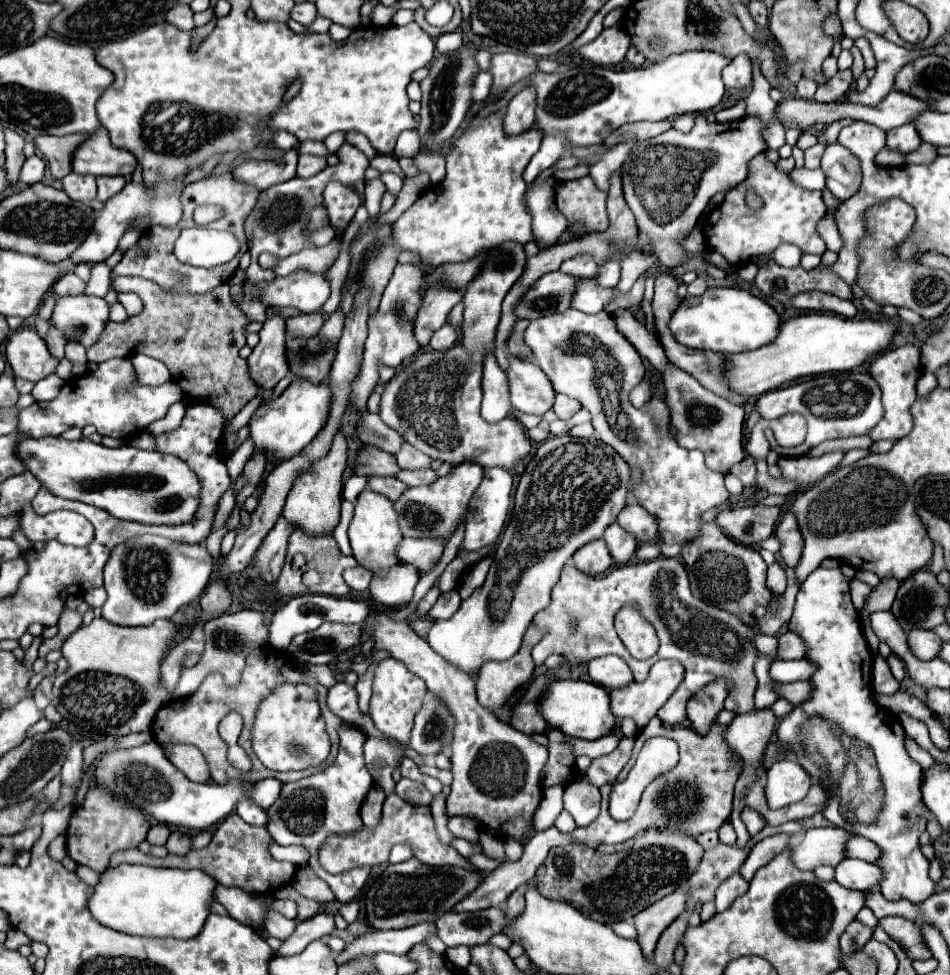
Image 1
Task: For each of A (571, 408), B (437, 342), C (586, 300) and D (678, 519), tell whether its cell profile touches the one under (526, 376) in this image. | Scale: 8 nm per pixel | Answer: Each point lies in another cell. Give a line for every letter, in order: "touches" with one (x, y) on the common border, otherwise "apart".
A: touches (553, 401)
B: apart
C: apart
D: touches (545, 375)

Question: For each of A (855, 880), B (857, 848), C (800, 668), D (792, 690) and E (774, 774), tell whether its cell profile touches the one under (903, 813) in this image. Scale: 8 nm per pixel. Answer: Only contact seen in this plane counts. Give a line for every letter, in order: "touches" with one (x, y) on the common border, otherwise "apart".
A: touches (882, 873)
B: touches (874, 842)
C: touches (815, 663)
D: touches (810, 695)
E: touches (798, 761)

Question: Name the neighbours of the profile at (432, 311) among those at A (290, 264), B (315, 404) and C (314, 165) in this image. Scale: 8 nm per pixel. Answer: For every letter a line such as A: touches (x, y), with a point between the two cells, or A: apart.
A: apart
B: apart
C: apart

